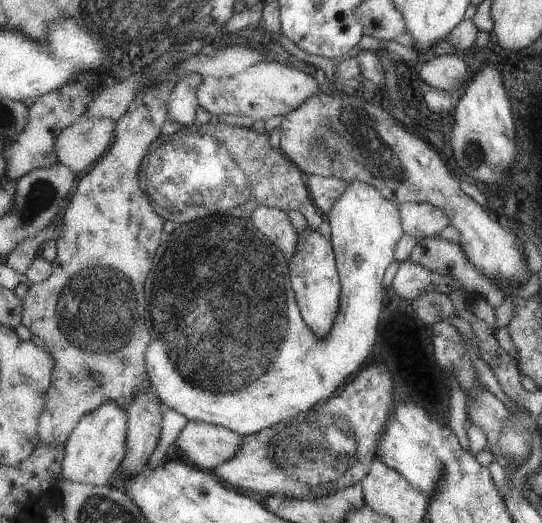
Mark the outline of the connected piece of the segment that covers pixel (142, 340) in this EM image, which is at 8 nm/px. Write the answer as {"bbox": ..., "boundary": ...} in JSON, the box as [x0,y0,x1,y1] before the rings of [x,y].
{"bbox":[22,81,175,445],"boundary":[[[159,81],[159,83],[151,83],[149,87],[143,87],[137,97],[129,103],[127,111],[117,119],[117,127],[113,143],[110,145],[108,150],[103,156],[97,161],[93,169],[91,169],[86,175],[82,175],[79,178],[76,189],[69,198],[68,207],[58,218],[63,225],[61,225],[61,235],[59,239],[56,239],[58,245],[57,259],[52,261],[54,265],[54,272],[41,283],[32,284],[29,288],[29,293],[24,299],[23,319],[22,324],[25,325],[31,333],[44,340],[51,355],[56,359],[55,372],[52,375],[53,385],[48,391],[48,400],[43,413],[41,413],[41,423],[39,424],[39,435],[41,437],[40,443],[43,445],[66,445],[70,436],[83,416],[87,416],[88,413],[95,411],[97,407],[107,403],[108,400],[115,401],[117,405],[121,405],[121,409],[125,411],[128,409],[129,404],[136,397],[139,391],[145,391],[145,389],[152,389],[150,385],[150,379],[145,369],[145,361],[143,356],[151,337],[149,337],[149,331],[147,331],[147,325],[145,325],[145,305],[143,305],[143,281],[151,269],[152,255],[155,255],[155,250],[162,244],[161,243],[161,225],[163,225],[163,219],[159,215],[155,215],[153,211],[152,202],[145,197],[143,190],[140,188],[138,181],[138,169],[143,160],[145,151],[148,151],[147,145],[157,139],[159,135],[159,127],[163,125],[163,121],[167,119],[165,117],[165,101],[169,99],[169,93],[175,85],[175,81]]]}

